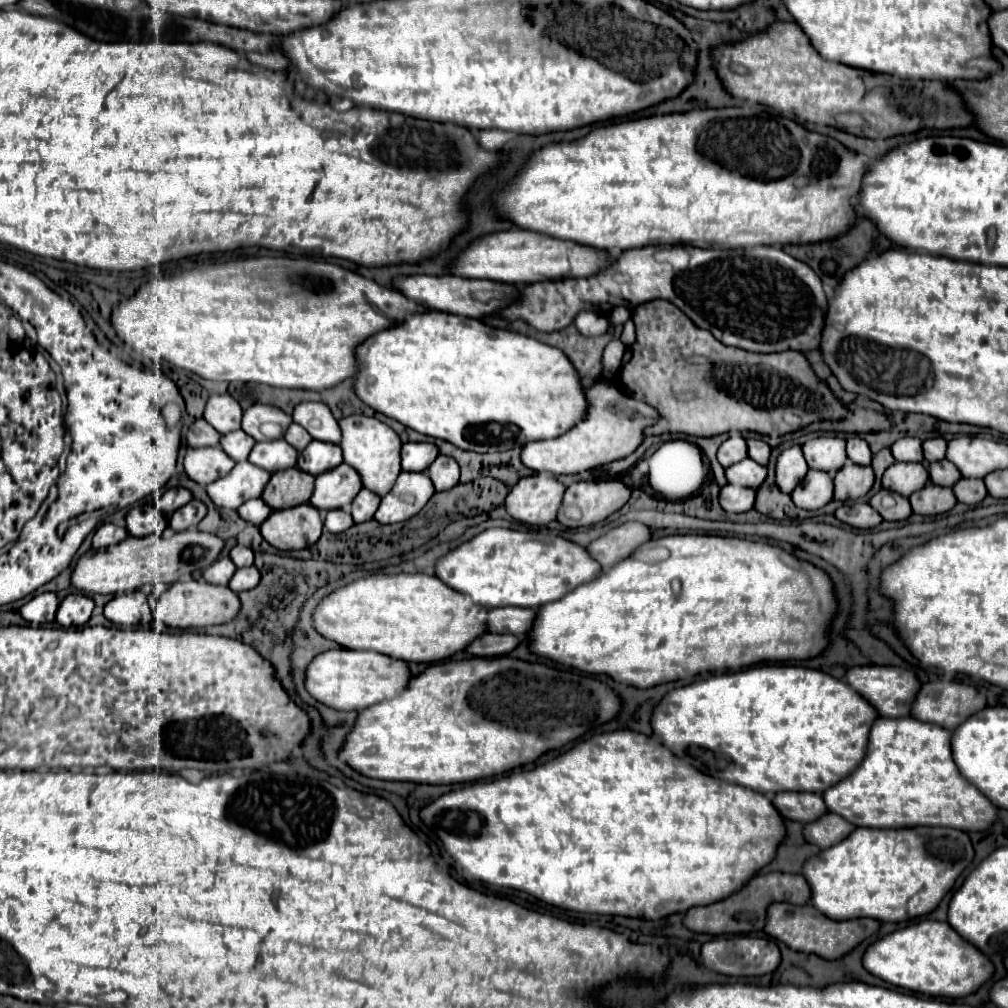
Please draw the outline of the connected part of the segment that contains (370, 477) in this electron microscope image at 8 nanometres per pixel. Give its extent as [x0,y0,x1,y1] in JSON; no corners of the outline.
[340,415,402,497]

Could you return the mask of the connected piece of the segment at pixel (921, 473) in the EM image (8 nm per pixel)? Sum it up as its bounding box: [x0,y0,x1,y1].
[882,463,928,497]

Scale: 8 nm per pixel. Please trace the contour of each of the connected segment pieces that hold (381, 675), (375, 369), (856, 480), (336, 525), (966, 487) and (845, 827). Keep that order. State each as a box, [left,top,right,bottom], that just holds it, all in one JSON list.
[[304,649,410,711],[354,311,586,453],[834,463,874,499],[324,509,354,533],[952,477,986,505],[804,813,856,849]]

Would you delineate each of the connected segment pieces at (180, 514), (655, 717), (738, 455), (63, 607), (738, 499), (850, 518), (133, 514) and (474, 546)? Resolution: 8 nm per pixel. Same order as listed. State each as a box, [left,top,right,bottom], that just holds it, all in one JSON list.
[[170,499,206,531],[650,665,876,793],[718,433,748,467],[56,593,94,627],[720,485,756,513],[834,501,882,529],[126,503,166,537],[434,529,600,607]]

